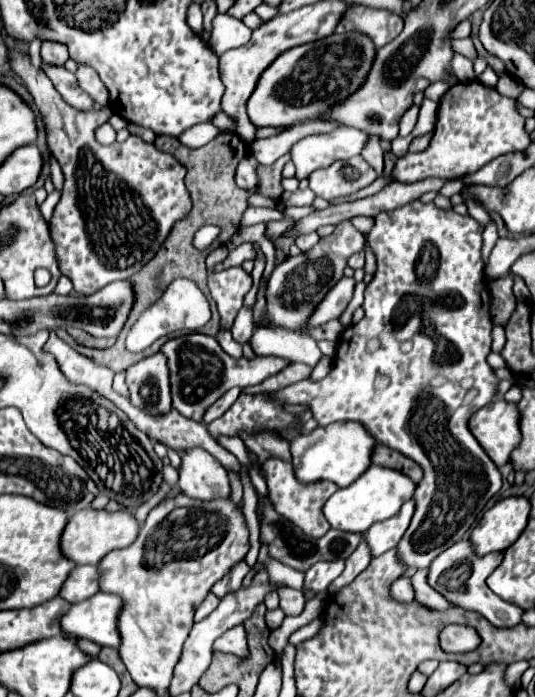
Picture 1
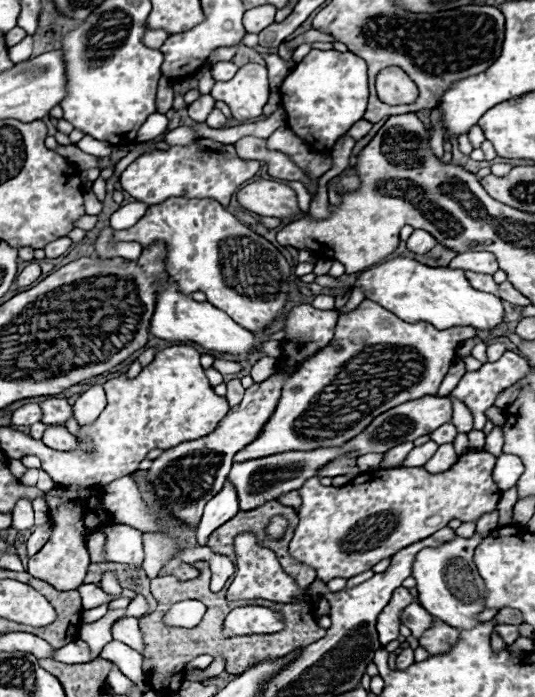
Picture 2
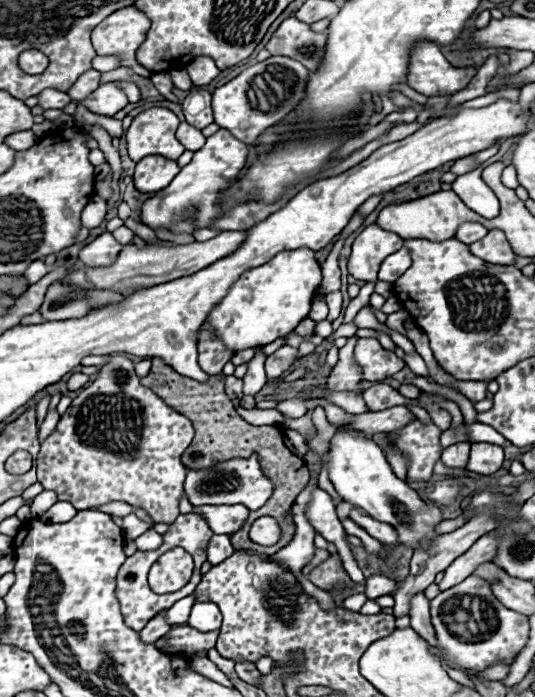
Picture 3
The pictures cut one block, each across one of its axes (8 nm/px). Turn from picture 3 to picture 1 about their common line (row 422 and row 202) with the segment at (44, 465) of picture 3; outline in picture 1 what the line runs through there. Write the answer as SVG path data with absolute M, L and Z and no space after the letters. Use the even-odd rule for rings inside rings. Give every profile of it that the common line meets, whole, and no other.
M10 50L10 66L26 82L44 122L48 148L64 172L62 198L56 204L52 220L48 224L50 238L56 246L60 272L72 280L78 294L94 294L114 280L130 278L156 256L174 224L190 212L190 192L184 184L186 168L174 156L160 152L154 144L148 144L138 136L128 136L128 140L122 144L100 144L94 138L94 130L100 124L108 122L108 118L112 116L110 108L80 112L64 104L48 76L38 72L30 64L30 56L22 50Z

